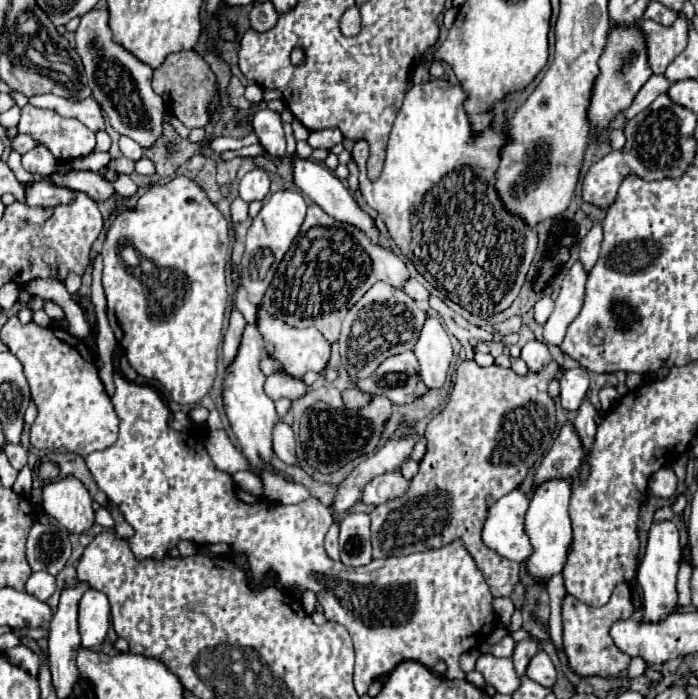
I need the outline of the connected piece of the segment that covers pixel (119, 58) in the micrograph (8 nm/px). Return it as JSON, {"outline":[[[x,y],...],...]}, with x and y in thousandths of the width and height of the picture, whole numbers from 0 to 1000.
{"outline":[[[132,13],[117,24],[109,41],[109,73],[117,82],[132,139],[155,162],[160,182],[172,193],[189,196],[201,210],[215,210],[232,193],[235,144],[215,124],[218,99],[160,59],[152,13]]]}

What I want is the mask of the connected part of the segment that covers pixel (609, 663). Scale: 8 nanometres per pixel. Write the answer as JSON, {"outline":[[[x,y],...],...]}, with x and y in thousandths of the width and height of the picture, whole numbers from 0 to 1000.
{"outline":[[[885,834],[880,840],[880,848],[874,854],[874,860],[865,868],[842,868],[840,863],[831,863],[831,857],[825,857],[822,851],[811,851],[805,857],[805,897],[808,906],[805,908],[805,926],[808,934],[814,940],[814,951],[819,957],[819,963],[831,966],[831,969],[862,969],[862,971],[897,971],[900,969],[900,951],[905,943],[900,943],[900,937],[894,937],[894,931],[888,931],[880,920],[877,911],[871,908],[877,891],[888,888],[888,886],[903,886],[908,880],[908,863],[905,863],[905,851],[903,851],[903,840],[900,834]]]}

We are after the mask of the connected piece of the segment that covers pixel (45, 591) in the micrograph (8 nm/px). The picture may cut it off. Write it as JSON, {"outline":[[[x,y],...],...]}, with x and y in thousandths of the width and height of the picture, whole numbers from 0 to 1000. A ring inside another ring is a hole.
{"outline":[[[54,817],[46,820],[40,834],[37,834],[37,845],[43,851],[49,851],[57,860],[66,860],[77,845],[80,845],[80,825],[66,820],[66,817]]]}

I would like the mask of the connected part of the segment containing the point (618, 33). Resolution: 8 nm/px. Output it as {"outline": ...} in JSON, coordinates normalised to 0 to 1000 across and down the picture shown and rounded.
{"outline":[[[880,39],[880,41],[874,41],[871,64],[860,82],[860,107],[851,119],[851,133],[848,133],[848,144],[845,144],[845,156],[842,156],[848,190],[865,187],[871,182],[871,176],[883,167],[883,162],[897,159],[903,153],[908,136],[928,116],[931,107],[934,107],[934,99],[928,96],[926,62],[923,62],[920,44],[911,39]]]}

